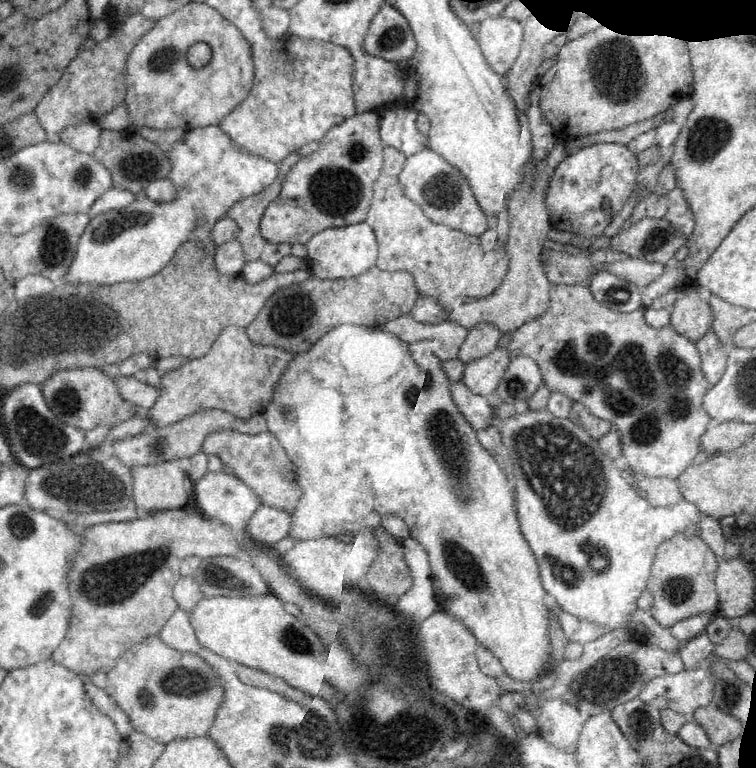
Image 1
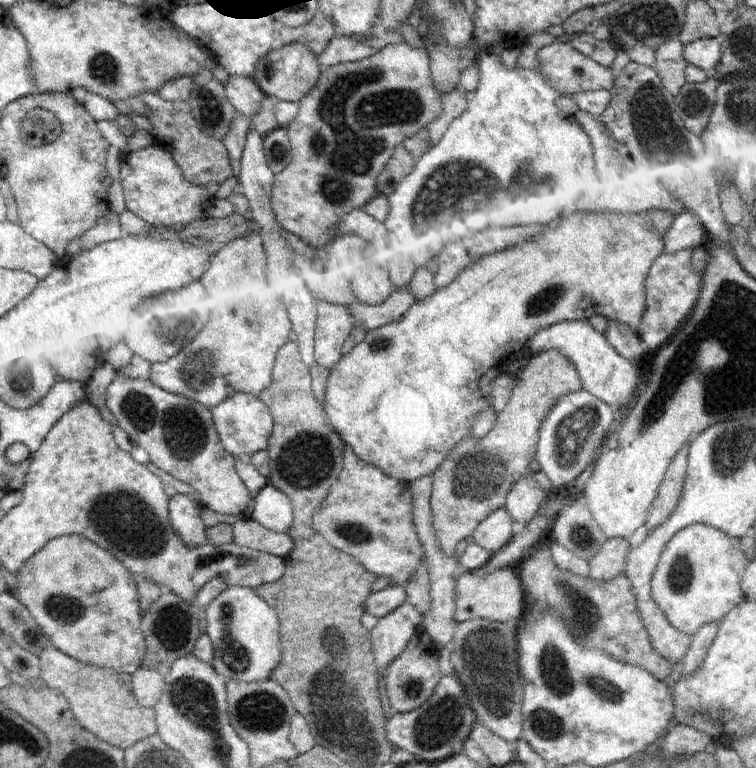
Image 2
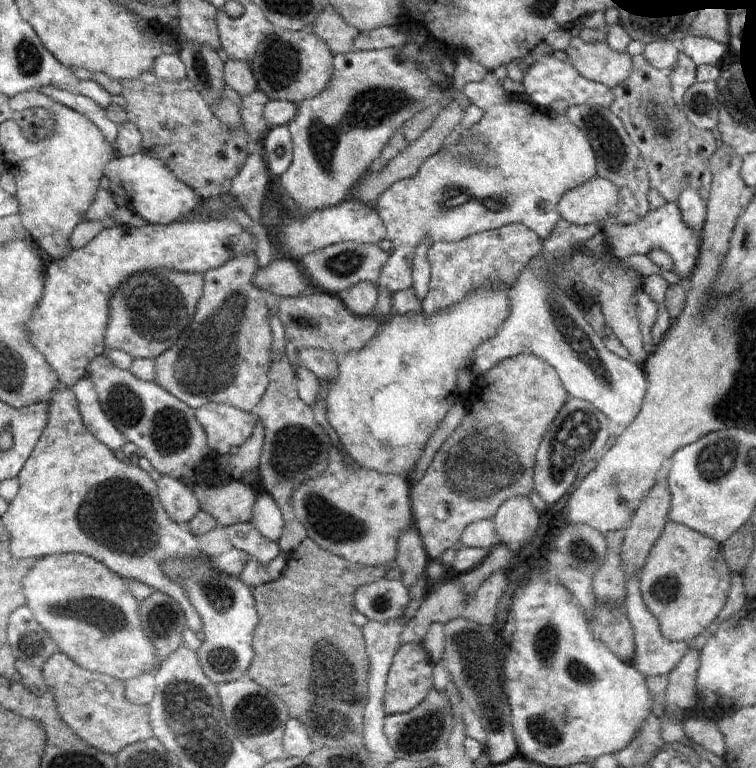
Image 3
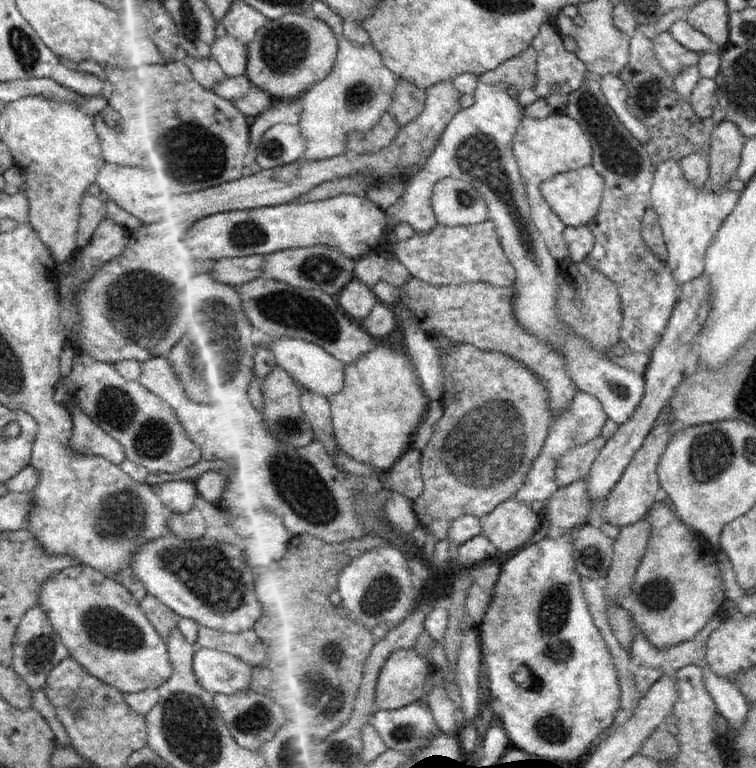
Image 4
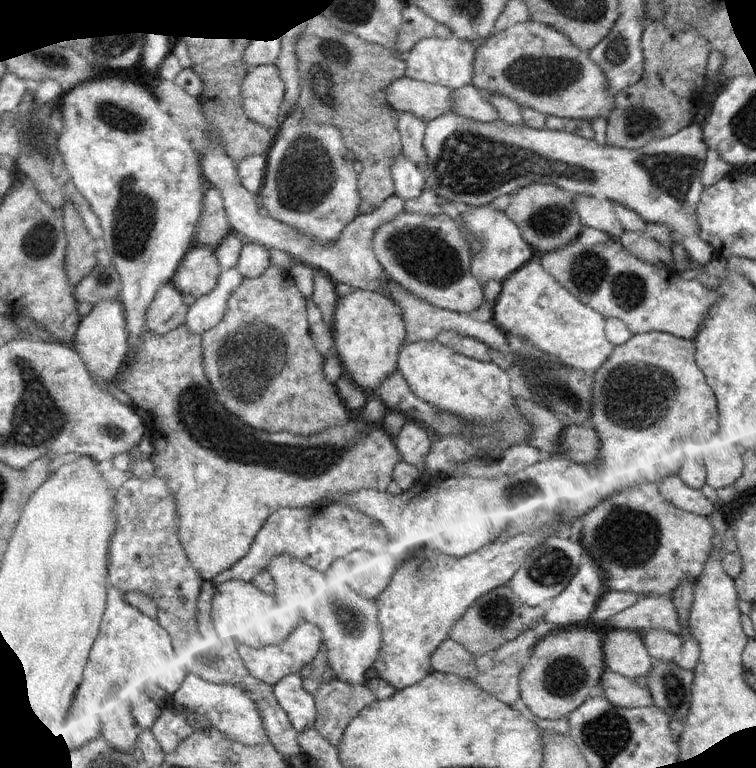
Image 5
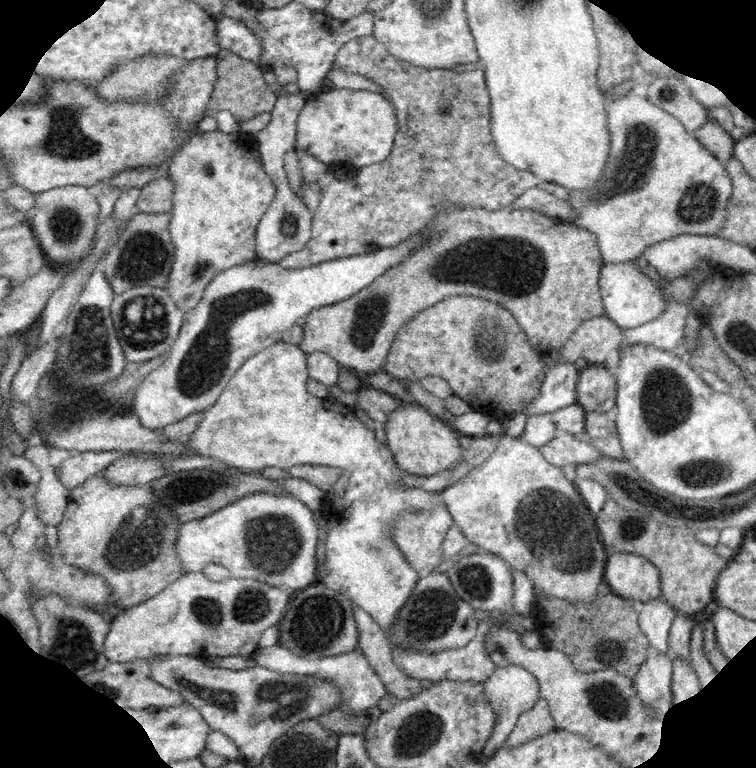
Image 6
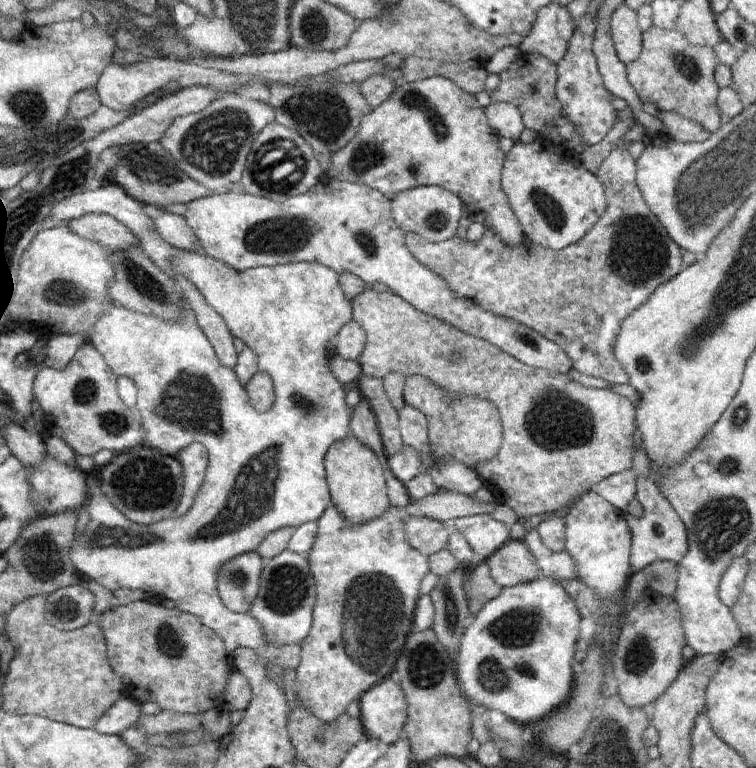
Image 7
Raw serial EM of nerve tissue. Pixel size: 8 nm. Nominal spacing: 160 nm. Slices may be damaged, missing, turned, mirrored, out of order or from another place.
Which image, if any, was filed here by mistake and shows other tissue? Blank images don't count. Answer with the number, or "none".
none

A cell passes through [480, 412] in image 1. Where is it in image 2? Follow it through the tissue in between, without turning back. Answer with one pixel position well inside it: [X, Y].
[398, 303]

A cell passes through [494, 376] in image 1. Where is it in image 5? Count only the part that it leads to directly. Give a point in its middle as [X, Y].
[413, 441]

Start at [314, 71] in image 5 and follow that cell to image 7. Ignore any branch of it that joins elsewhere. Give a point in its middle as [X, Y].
[324, 748]

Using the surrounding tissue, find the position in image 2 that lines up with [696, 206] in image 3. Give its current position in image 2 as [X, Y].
[702, 204]

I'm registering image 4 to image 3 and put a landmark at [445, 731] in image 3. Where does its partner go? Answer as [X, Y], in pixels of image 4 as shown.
[443, 724]

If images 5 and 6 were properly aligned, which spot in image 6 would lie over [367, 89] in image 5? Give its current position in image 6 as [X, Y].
[548, 628]

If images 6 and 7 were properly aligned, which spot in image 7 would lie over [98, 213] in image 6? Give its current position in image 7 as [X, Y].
[334, 59]

